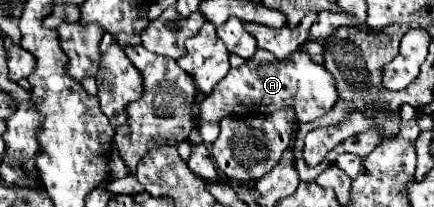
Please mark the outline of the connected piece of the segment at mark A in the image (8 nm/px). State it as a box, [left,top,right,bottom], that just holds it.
[200,50,338,144]

